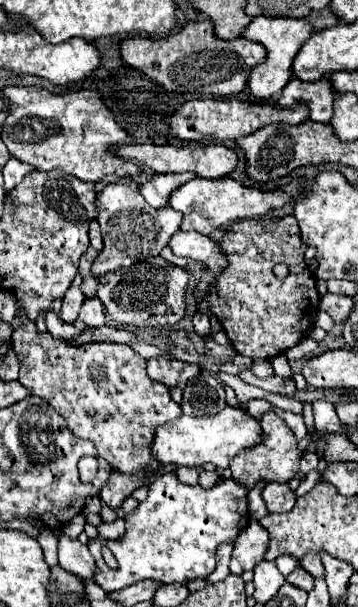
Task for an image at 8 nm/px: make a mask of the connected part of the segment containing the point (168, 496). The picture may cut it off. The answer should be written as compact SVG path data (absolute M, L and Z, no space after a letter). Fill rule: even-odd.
M161 475L159 479L155 479L155 483L151 483L149 487L149 495L143 503L139 503L131 513L125 513L125 535L119 539L89 539L87 547L91 551L91 555L95 557L95 577L93 581L103 587L105 591L119 591L123 587L135 585L143 579L151 579L157 581L161 585L171 585L171 583L181 583L187 585L193 579L205 579L213 573L215 569L215 549L217 545L221 545L227 539L235 539L245 523L247 523L247 489L241 487L239 483L235 483L233 479L221 479L217 483L217 487L205 491L201 485L185 485L179 483L175 475ZM107 545L111 549L111 553L115 555L119 569L113 571L105 565L103 557L101 557L101 547Z

